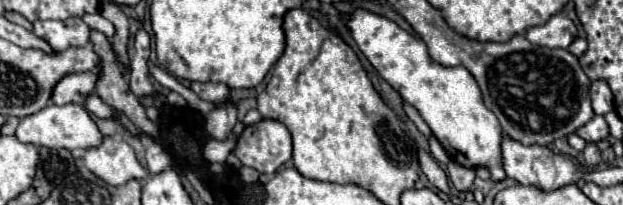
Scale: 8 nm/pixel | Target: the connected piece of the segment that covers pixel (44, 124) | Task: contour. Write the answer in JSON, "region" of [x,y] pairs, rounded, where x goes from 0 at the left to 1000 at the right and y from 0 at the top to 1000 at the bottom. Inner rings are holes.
{"region":[[[111,502],[111,512],[75,512],[63,551],[53,551],[40,580],[34,580],[27,620],[27,678],[37,698],[53,698],[59,717],[82,717],[82,727],[149,727],[159,717],[169,678],[169,659],[159,639],[156,600],[146,580],[146,561],[136,541],[133,512]]]}

